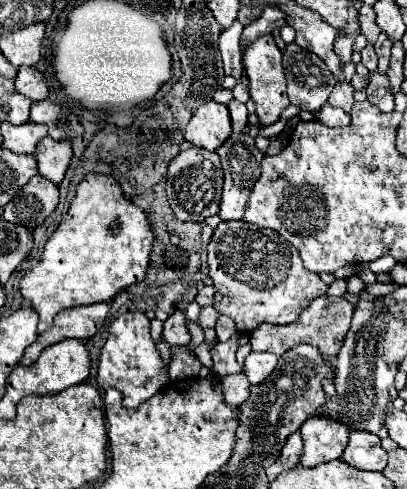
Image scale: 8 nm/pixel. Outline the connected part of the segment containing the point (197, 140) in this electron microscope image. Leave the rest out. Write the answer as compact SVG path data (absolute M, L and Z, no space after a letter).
M205 102L187 124L185 140L205 150L217 150L231 136L231 120L225 104Z

